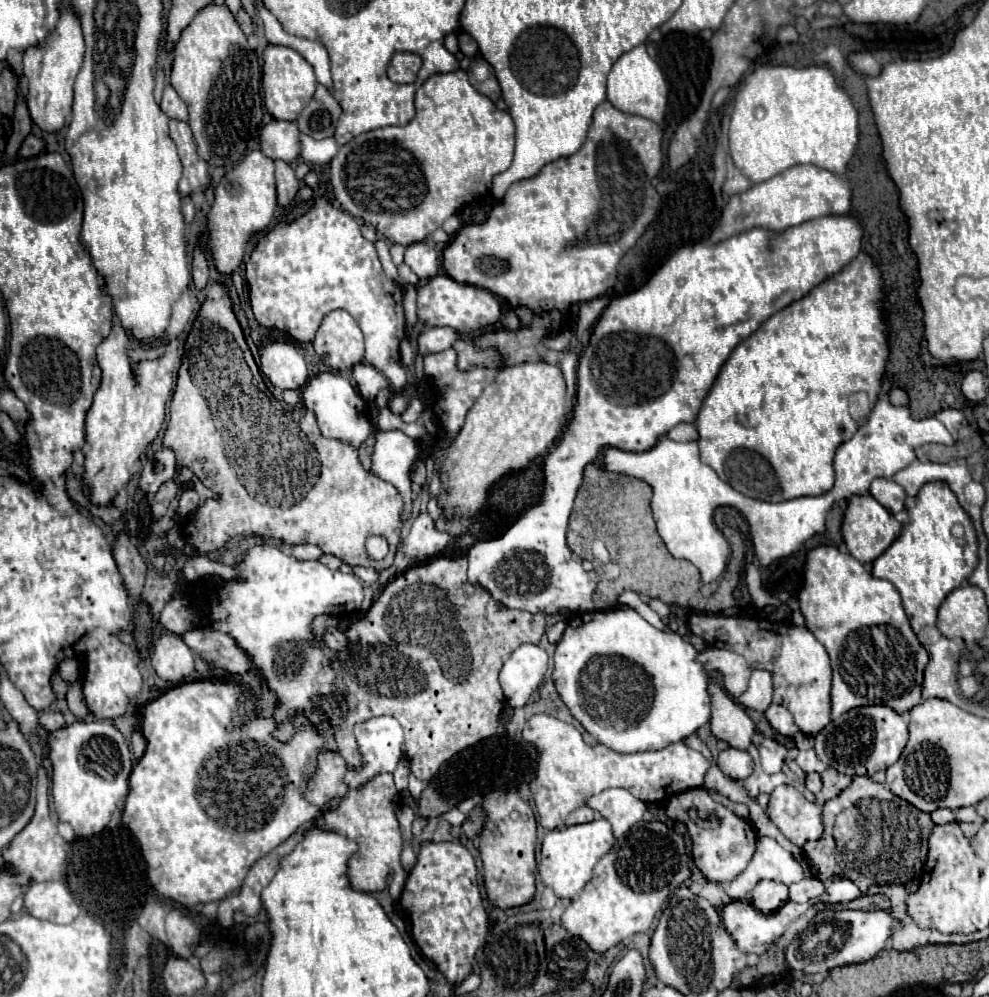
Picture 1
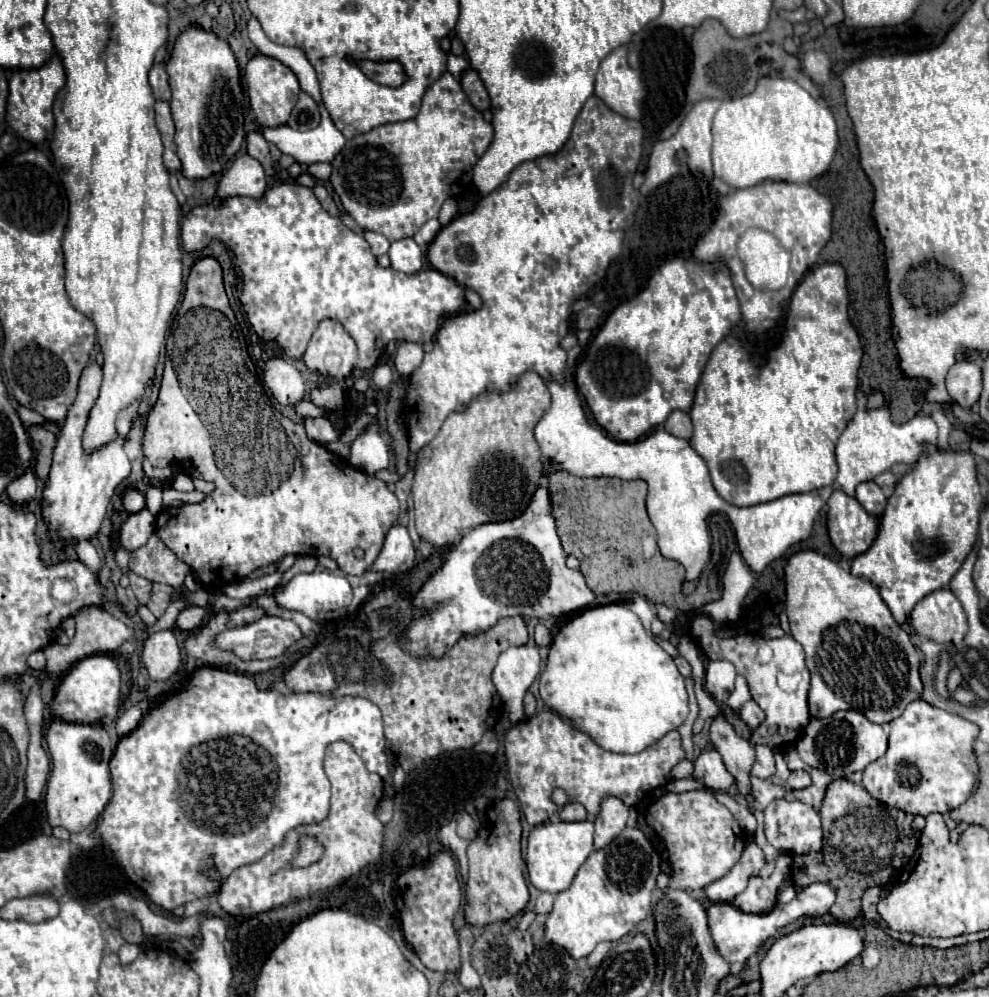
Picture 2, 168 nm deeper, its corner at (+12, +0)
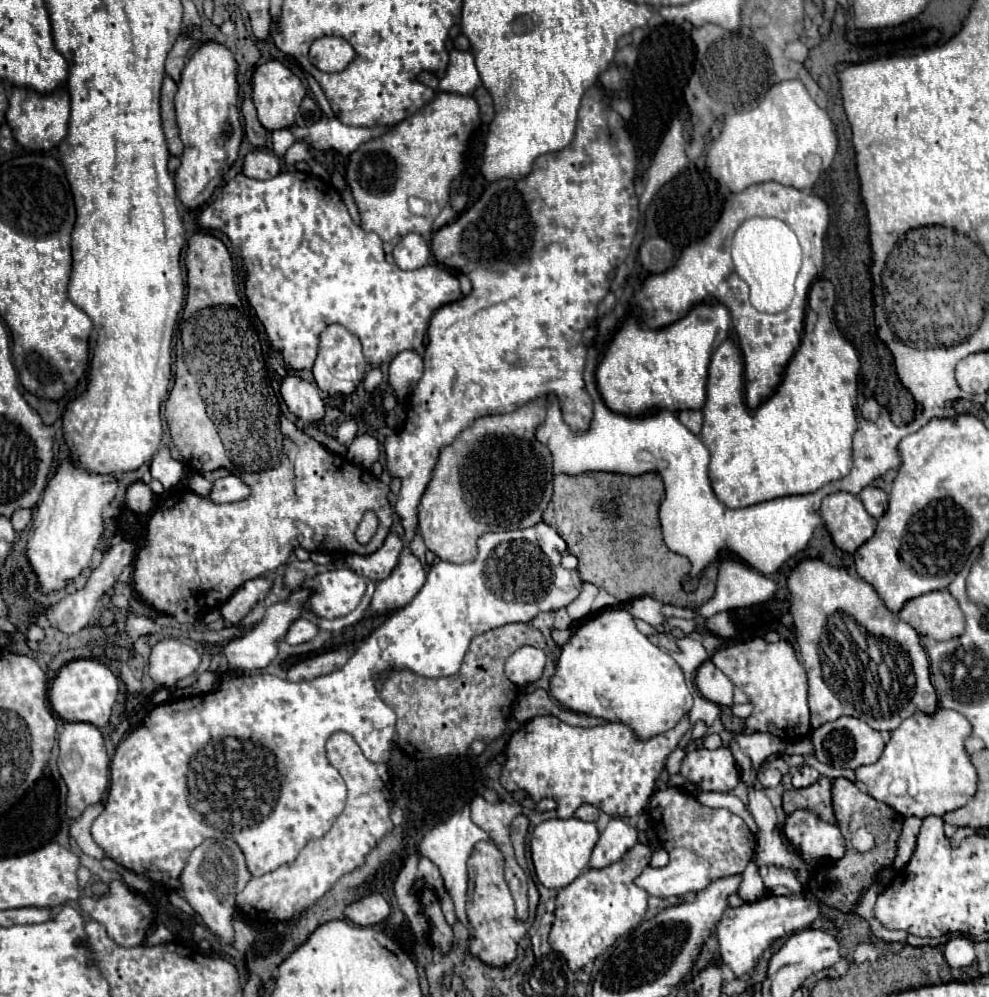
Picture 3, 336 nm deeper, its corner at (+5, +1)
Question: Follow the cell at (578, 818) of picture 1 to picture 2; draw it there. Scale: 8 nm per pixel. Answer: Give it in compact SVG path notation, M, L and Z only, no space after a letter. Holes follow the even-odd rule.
M566 804L560 810L560 820L564 822L576 822L576 820L586 820L586 808L580 804Z

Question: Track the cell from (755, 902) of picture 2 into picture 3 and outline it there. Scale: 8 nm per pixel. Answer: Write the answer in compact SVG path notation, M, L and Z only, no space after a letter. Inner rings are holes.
M751 861L747 865L747 869L743 871L743 881L741 881L741 887L739 887L739 897L743 901L757 901L759 897L765 895L765 885L763 885L763 879L759 875L759 869L757 865Z

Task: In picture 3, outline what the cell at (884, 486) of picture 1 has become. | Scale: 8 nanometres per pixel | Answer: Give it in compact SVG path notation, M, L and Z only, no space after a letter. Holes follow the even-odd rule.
M869 485L869 487L865 487L865 489L859 493L859 499L863 501L867 513L869 513L871 517L879 519L879 517L885 513L885 509L887 509L889 495L887 495L883 489Z

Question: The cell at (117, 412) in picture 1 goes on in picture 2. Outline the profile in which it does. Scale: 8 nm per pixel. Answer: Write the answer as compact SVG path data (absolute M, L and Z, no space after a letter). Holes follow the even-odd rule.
M90 364L80 378L78 396L68 410L66 422L62 426L62 434L58 436L52 468L48 474L48 482L42 490L42 518L48 526L48 534L54 534L62 548L74 546L82 540L90 540L100 530L100 524L104 520L106 508L110 504L110 498L116 490L116 486L130 474L130 460L124 454L124 436L134 426L134 420L140 416L142 402L136 402L120 412L118 416L118 438L94 454L84 454L82 450L82 430L88 416L88 410L96 402L96 394L100 390L102 382L102 370L96 364Z

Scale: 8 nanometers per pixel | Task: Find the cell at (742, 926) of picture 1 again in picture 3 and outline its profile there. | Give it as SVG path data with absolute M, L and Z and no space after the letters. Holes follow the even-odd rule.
M767 895L755 903L743 903L739 907L727 907L719 927L719 955L721 961L733 969L737 977L747 975L753 971L757 959L763 955L763 951L779 937L787 937L799 929L809 927L819 917L819 903L807 897L777 897Z

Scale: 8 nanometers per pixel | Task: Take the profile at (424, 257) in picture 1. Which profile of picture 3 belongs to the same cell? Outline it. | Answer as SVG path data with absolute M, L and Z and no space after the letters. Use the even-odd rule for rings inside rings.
M409 233L395 245L393 257L401 269L419 269L427 265L429 253L427 241L419 233Z

